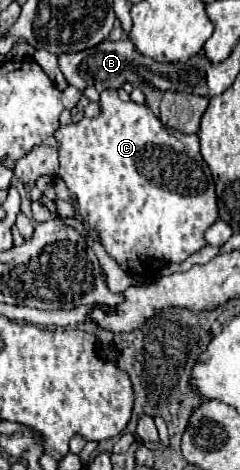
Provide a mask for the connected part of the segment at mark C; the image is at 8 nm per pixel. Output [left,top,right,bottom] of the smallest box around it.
[55,90,217,276]

